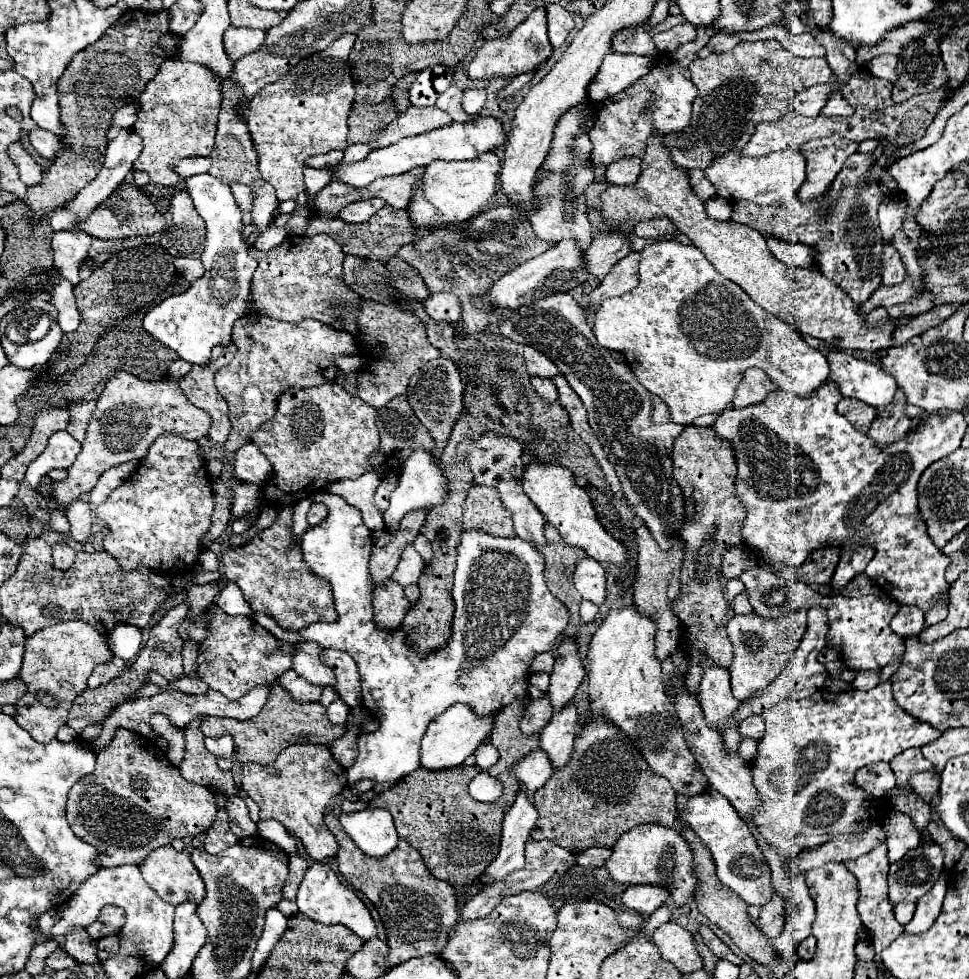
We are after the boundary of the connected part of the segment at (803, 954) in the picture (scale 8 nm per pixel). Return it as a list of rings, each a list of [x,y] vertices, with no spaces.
[[[813,936],[805,938],[805,940],[799,944],[799,958],[801,958],[801,960],[807,960],[807,958],[811,958],[811,956],[815,954],[815,948],[817,948],[817,942],[815,942],[815,938],[813,938]]]

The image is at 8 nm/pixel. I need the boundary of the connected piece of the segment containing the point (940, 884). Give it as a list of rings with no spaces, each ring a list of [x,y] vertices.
[[[945,874],[937,880],[937,884],[933,886],[931,892],[927,892],[919,902],[917,902],[917,912],[913,916],[913,920],[905,926],[905,934],[921,934],[927,930],[927,926],[931,926],[935,922],[935,918],[941,912],[941,904],[945,898],[945,888],[947,888],[947,880]]]

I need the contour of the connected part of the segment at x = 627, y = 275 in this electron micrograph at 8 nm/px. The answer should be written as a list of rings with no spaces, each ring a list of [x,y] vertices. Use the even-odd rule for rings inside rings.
[[[631,252],[625,258],[621,258],[611,268],[611,272],[603,278],[603,282],[591,292],[589,304],[593,308],[597,308],[605,298],[621,296],[621,294],[633,290],[637,286],[637,280],[639,280],[637,270],[639,270],[639,252]]]

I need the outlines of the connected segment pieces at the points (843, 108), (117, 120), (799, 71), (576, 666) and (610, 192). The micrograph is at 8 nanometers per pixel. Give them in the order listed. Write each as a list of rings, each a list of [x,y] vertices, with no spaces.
[[[835,84],[833,94],[827,100],[827,104],[825,104],[825,108],[823,108],[821,114],[825,114],[825,116],[847,116],[849,114],[849,104],[845,104],[845,100],[843,100],[841,90],[839,90],[837,84]]]
[[[127,104],[115,112],[111,124],[117,124],[121,128],[131,128],[135,124],[135,112],[137,112],[137,104]]]
[[[777,40],[739,42],[729,52],[695,58],[689,64],[693,84],[699,88],[693,100],[689,130],[705,140],[713,154],[739,152],[761,122],[775,122],[791,110],[791,98],[801,90],[827,82],[831,68],[825,58],[797,58]]]
[[[575,638],[559,642],[549,686],[549,700],[555,710],[563,708],[573,698],[583,678],[585,678],[585,666],[577,654]]]
[[[653,134],[647,140],[641,174],[635,186],[607,186],[601,194],[601,212],[611,230],[633,230],[643,218],[671,218],[681,234],[685,234],[701,252],[707,252],[707,260],[721,276],[739,284],[751,300],[755,300],[769,314],[781,318],[801,334],[827,342],[831,348],[869,352],[887,350],[893,346],[893,332],[897,330],[897,324],[907,322],[905,318],[887,316],[877,326],[865,328],[865,316],[859,314],[859,304],[819,270],[789,268],[771,254],[765,238],[755,228],[731,220],[721,222],[709,218],[705,202],[691,190],[689,172],[675,166],[661,134]]]

